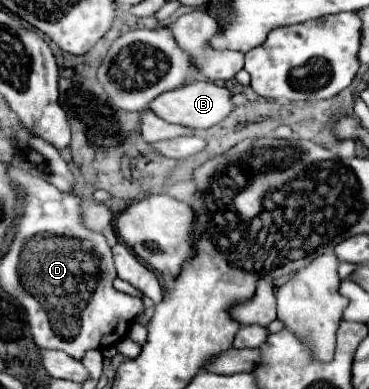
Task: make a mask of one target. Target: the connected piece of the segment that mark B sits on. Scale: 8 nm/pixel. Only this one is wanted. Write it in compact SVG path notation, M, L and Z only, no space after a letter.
M202 80L202 82L192 82L192 84L186 84L186 86L180 86L176 90L166 92L166 94L160 94L152 102L150 110L166 122L204 130L204 128L210 128L210 126L222 122L234 110L234 102L232 102L232 92L228 88Z

